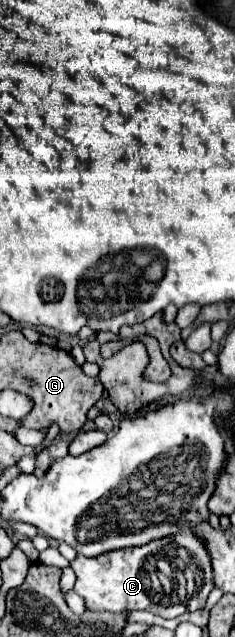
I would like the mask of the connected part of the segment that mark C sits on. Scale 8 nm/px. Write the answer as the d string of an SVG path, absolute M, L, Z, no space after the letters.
M191 531L169 535L139 547L109 551L99 557L77 555L71 567L77 575L75 591L85 599L85 605L91 611L145 609L165 619L173 619L185 611L205 607L205 601L215 587L207 547Z

